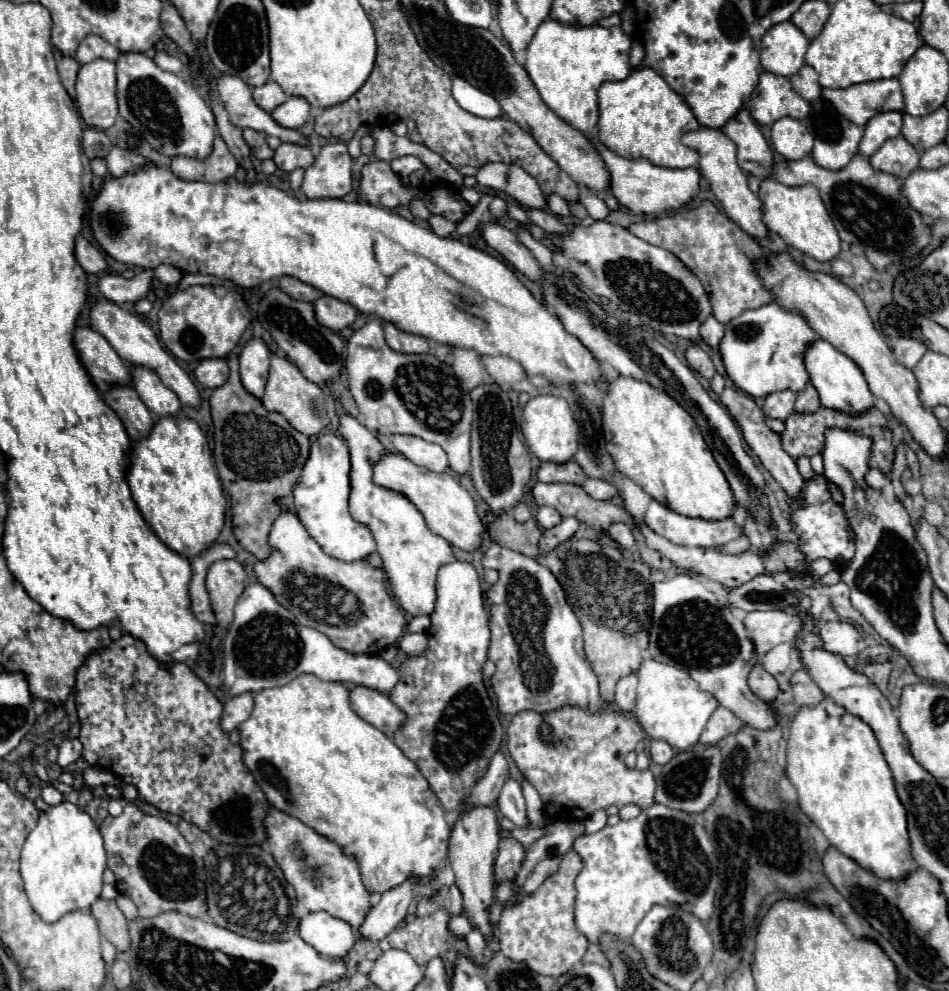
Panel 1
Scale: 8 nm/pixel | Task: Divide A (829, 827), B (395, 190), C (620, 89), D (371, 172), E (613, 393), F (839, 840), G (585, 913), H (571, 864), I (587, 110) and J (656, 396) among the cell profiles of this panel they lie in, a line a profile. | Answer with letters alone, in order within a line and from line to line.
A F
B D
C
E J
G
H
I

